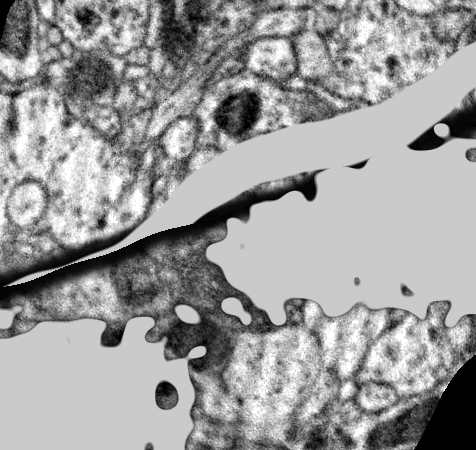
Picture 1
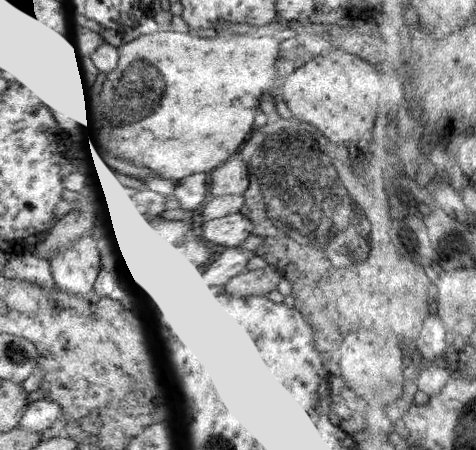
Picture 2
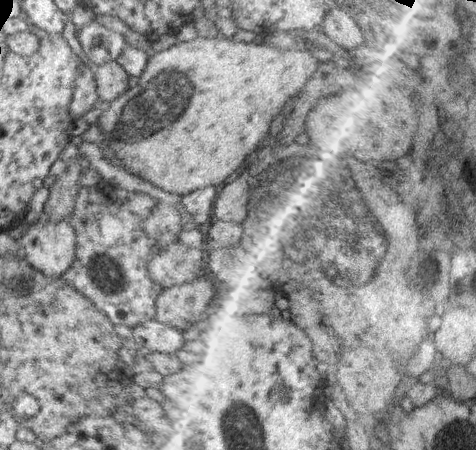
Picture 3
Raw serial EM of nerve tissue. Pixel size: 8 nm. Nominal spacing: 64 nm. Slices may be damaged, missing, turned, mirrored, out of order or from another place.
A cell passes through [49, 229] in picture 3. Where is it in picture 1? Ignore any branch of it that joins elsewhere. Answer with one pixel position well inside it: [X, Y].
[273, 58]

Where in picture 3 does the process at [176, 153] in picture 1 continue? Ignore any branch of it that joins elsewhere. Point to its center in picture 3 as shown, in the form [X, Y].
[158, 337]

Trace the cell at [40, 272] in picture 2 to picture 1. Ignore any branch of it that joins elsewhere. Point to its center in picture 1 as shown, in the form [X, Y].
[274, 22]

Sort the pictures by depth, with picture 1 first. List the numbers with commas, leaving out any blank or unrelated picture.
1, 2, 3

